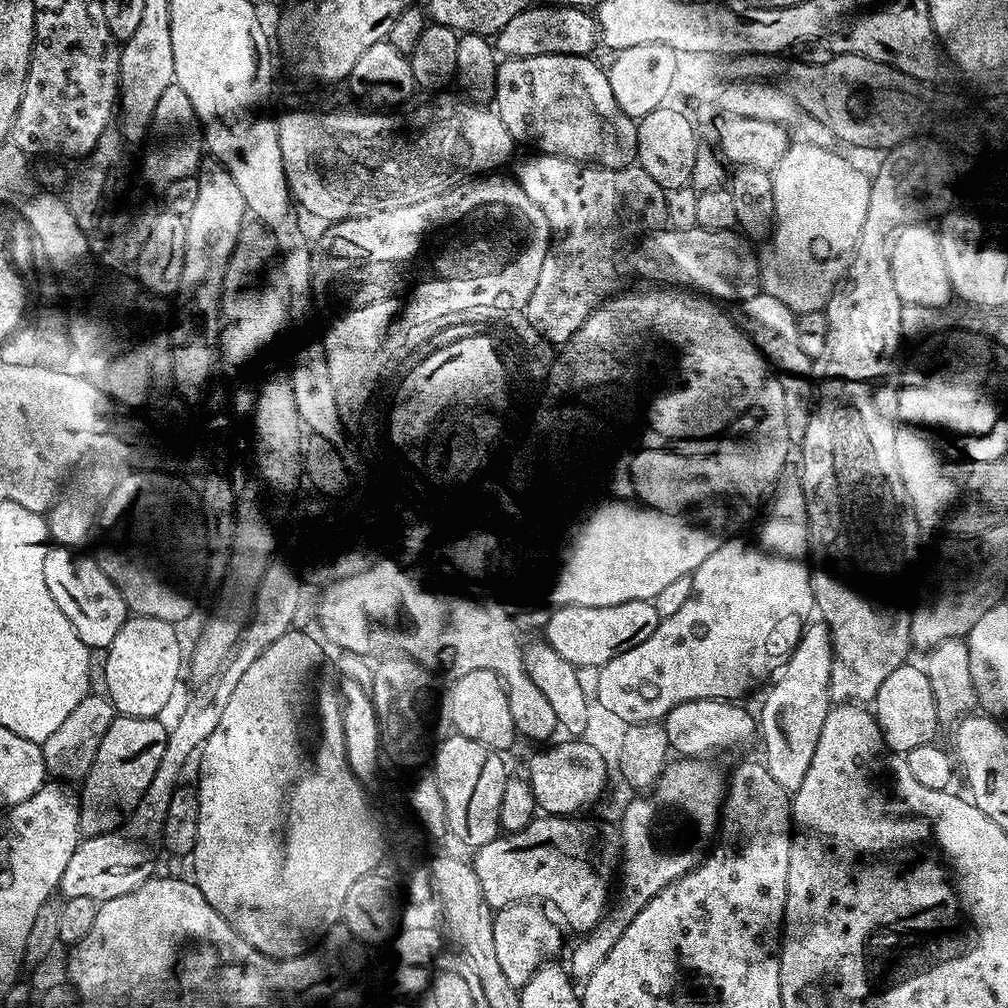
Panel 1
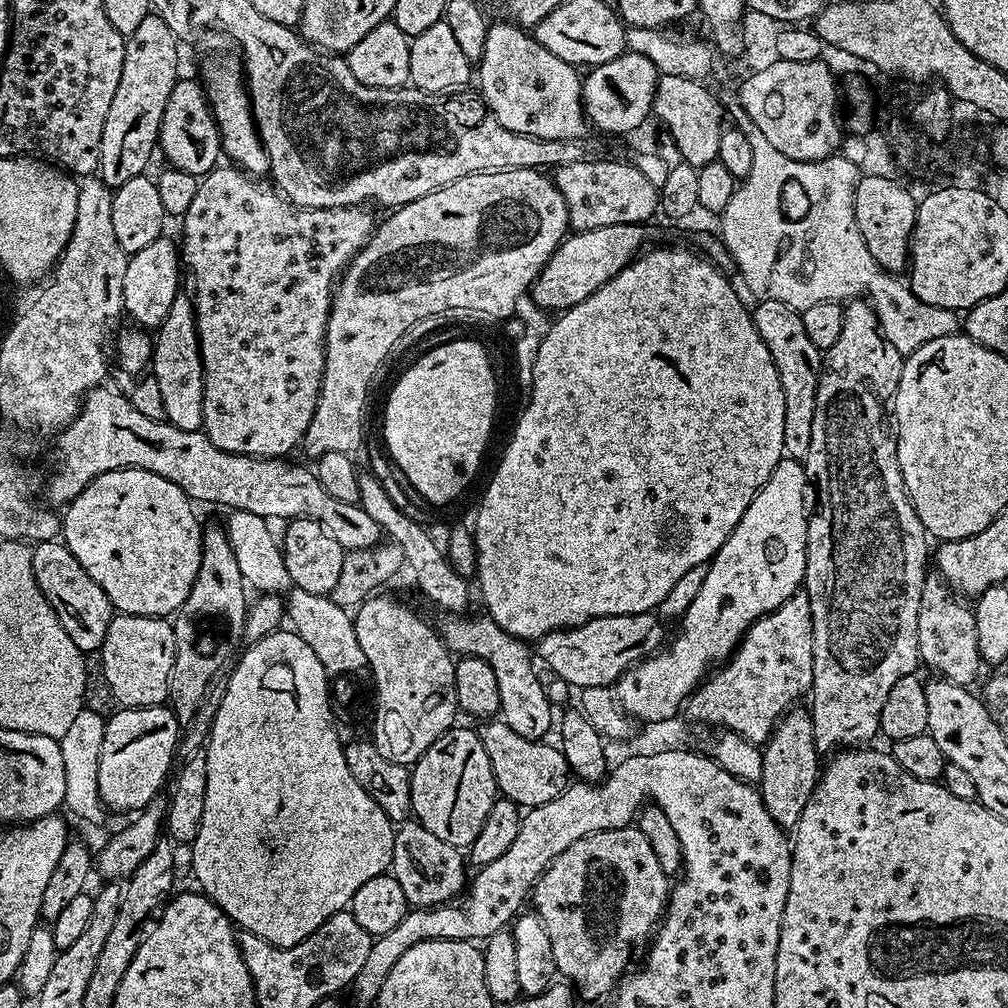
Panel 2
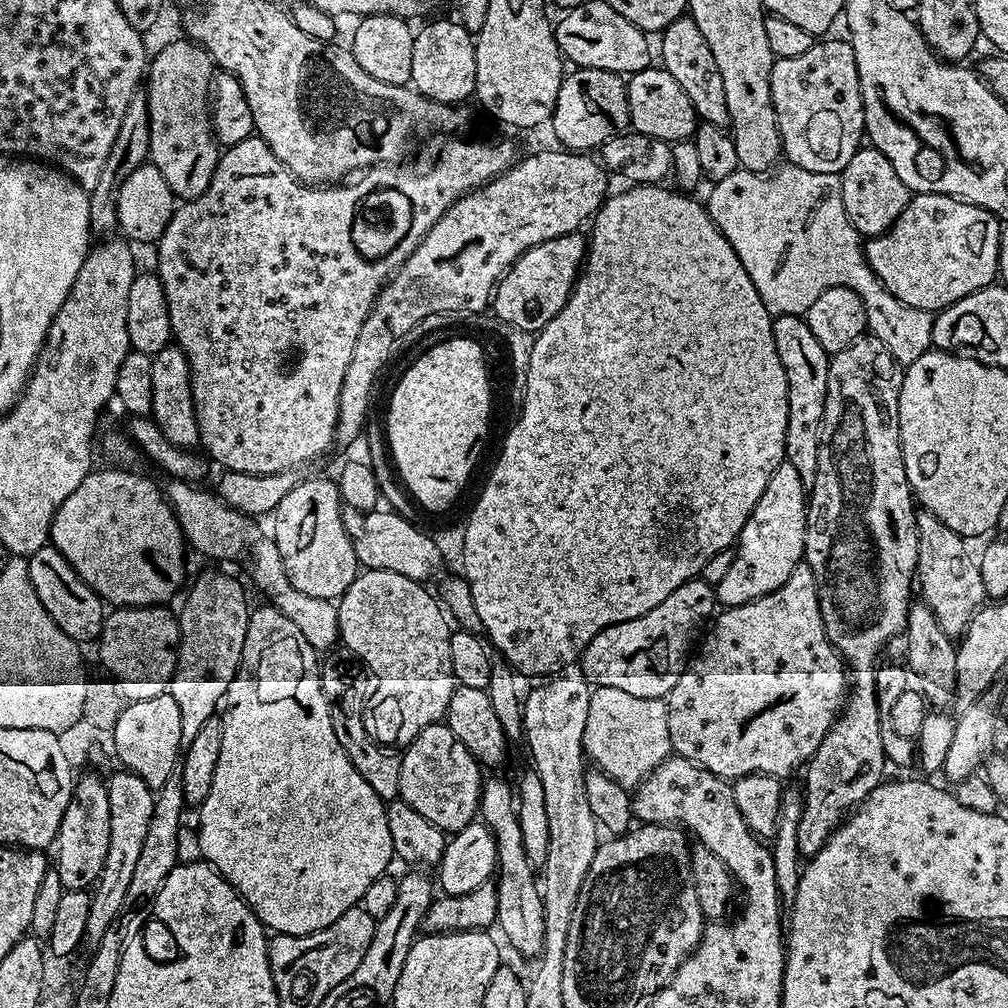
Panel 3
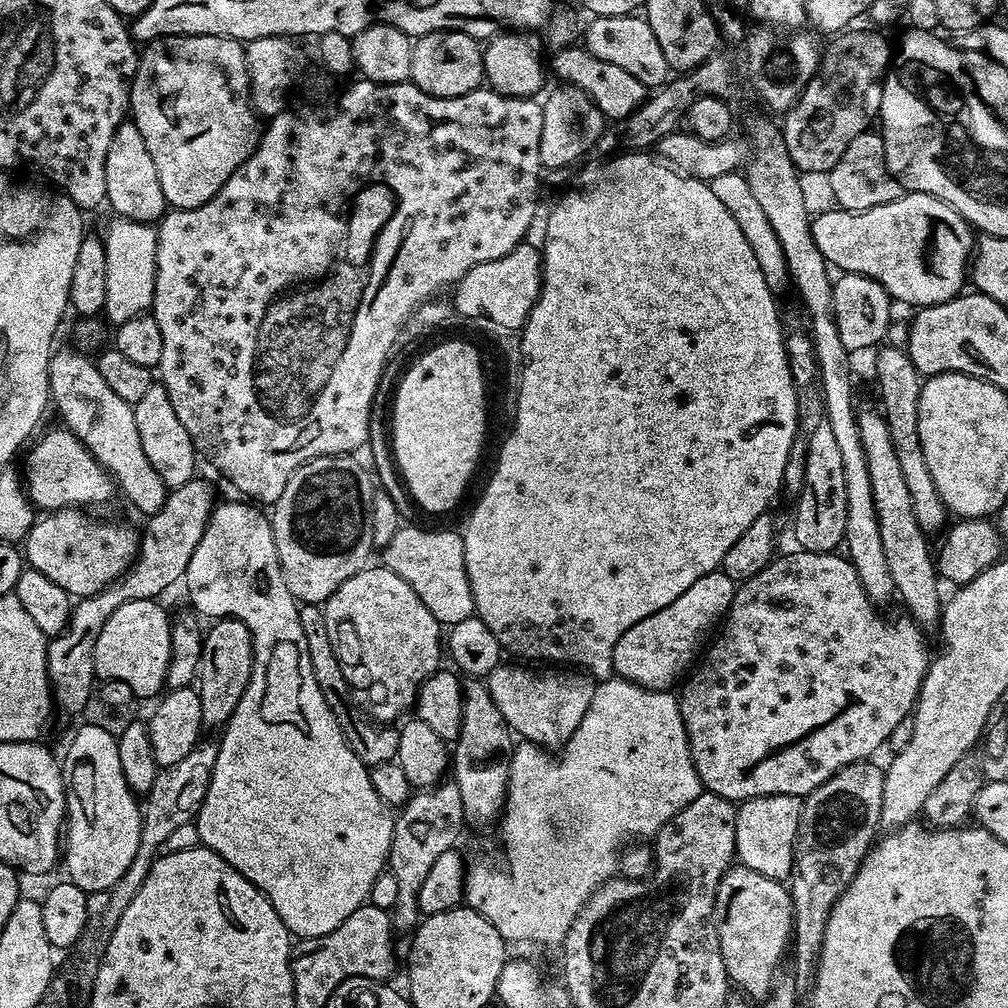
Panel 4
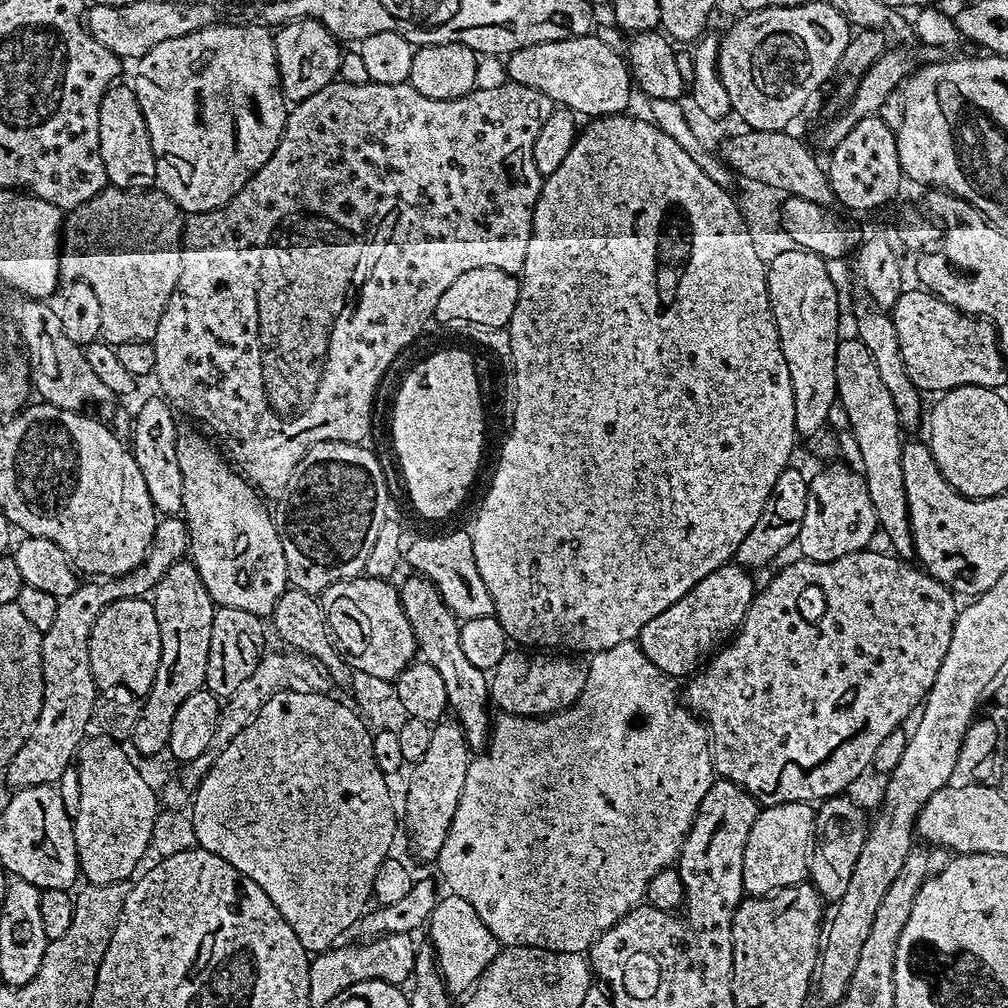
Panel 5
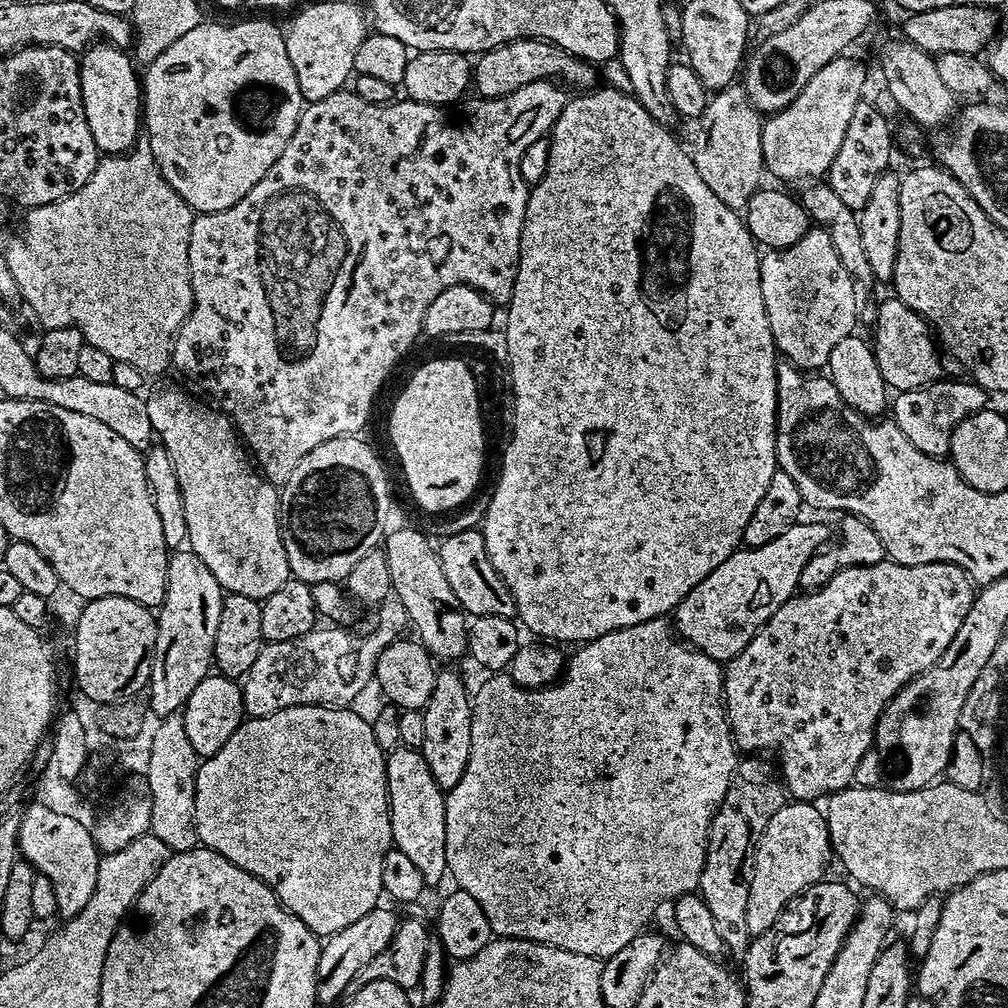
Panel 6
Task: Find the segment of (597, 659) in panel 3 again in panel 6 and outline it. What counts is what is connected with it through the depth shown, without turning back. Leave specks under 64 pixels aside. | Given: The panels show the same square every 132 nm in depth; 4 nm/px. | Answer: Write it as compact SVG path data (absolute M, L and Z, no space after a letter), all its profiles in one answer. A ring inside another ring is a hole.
M804 523L792 524L790 530L786 530L786 534L774 538L774 542L766 542L766 546L741 547L732 552L730 558L726 558L726 562L722 562L722 566L710 570L710 574L706 578L702 578L702 582L698 582L698 586L694 586L694 590L690 590L690 594L686 594L683 602L674 609L674 617L676 616L674 628L679 639L683 640L685 644L692 645L702 654L721 662L730 661L738 654L742 654L742 650L746 650L746 646L750 646L750 638L754 638L754 634L758 634L761 626L791 596L797 595L802 570L806 567L806 562L810 562L812 556L829 543L826 525Z

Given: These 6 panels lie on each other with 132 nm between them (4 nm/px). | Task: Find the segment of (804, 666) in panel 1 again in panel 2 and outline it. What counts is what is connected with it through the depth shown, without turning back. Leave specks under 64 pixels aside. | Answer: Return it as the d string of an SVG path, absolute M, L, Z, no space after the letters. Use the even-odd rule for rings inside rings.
M789 710L781 716L780 723L763 745L762 774L758 781L758 791L766 810L770 810L770 818L785 830L795 829L798 818L802 818L802 810L806 810L806 802L810 802L822 771L822 756L814 742L812 713L796 711Z

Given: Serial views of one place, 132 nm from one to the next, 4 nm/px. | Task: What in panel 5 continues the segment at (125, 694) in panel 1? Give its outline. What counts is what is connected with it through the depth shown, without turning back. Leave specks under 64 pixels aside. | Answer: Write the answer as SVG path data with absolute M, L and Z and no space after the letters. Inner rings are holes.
M151 599L119 600L94 622L94 630L88 639L90 650L90 670L94 674L97 689L126 686L135 696L147 696L150 686L154 686L154 674L158 670L162 642L156 611Z

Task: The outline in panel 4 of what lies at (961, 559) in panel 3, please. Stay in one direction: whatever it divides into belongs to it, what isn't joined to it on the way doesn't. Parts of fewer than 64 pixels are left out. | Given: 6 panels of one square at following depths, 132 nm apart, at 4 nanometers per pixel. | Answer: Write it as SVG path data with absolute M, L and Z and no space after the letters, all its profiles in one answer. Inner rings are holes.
M884 346L876 354L876 388L880 391L878 408L884 414L884 421L890 430L890 442L894 442L894 454L898 454L898 463L902 465L906 490L910 490L910 502L914 506L914 518L918 518L918 526L925 534L943 533L950 513L938 494L938 486L934 486L934 478L930 478L930 466L926 466L926 454L922 454L922 438L918 438L920 371L901 347Z

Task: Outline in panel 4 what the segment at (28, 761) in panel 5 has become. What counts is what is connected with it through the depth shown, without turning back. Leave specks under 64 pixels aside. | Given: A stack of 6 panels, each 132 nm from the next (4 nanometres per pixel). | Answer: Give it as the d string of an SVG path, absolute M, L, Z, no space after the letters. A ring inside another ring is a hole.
M193 478L165 495L164 505L147 517L148 525L144 532L142 528L131 568L98 594L77 599L64 631L48 640L48 678L57 709L83 713L86 698L90 698L98 680L94 646L110 614L131 600L156 600L171 584L179 585L183 581L186 566L190 566L190 558L194 550L198 550L198 542L202 542L202 534L218 500L211 486L200 479Z

